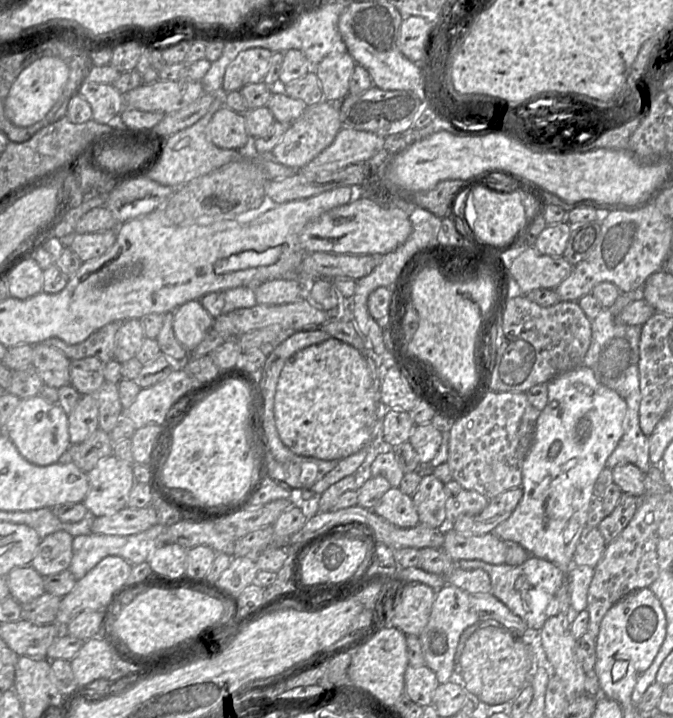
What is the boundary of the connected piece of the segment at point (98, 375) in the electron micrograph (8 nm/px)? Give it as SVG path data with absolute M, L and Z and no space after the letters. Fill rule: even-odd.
M96 357L73 360L70 364L70 384L80 395L96 394L105 379L105 363Z

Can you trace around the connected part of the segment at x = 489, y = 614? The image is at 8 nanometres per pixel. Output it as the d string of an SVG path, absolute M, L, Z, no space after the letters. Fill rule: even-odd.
M446 584L436 591L429 621L419 639L425 664L435 673L439 684L455 678L455 654L463 631L477 622L492 619L521 638L525 644L531 644L532 632L528 625L492 593L471 594L451 584Z

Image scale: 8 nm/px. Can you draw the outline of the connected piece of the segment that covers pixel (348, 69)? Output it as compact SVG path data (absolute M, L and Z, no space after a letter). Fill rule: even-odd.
M347 52L328 55L312 69L321 82L324 100L340 102L349 94L349 80L355 66L355 60Z

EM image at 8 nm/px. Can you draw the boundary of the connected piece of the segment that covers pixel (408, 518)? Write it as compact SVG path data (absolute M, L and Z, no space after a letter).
M391 487L382 496L373 511L400 528L412 528L420 524L412 497L403 493L399 487Z

